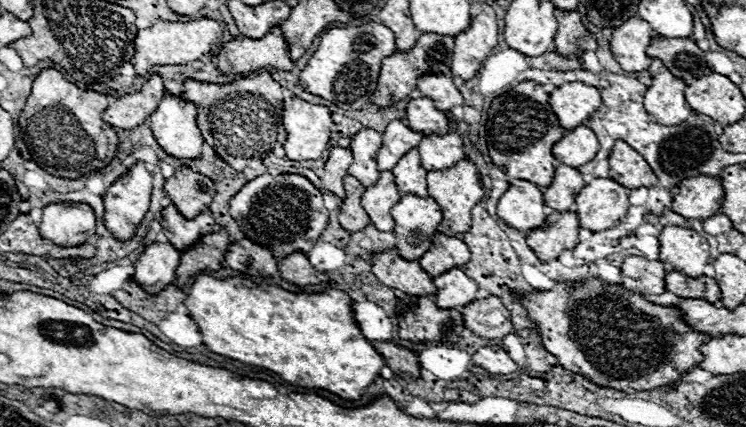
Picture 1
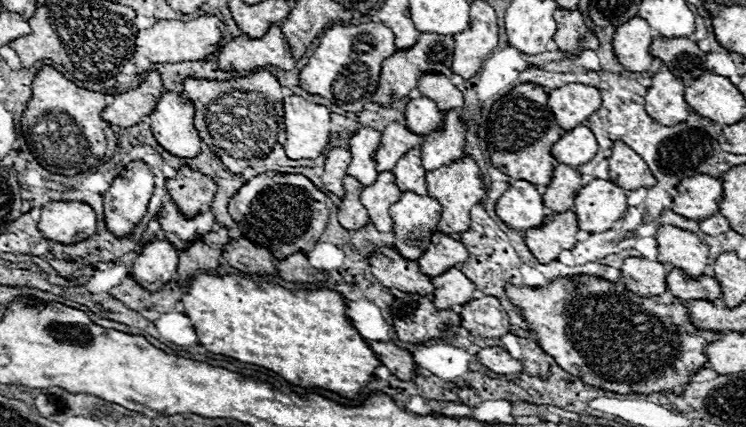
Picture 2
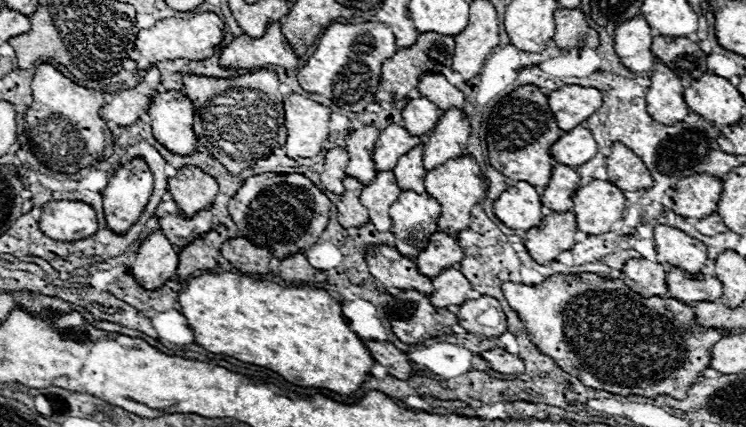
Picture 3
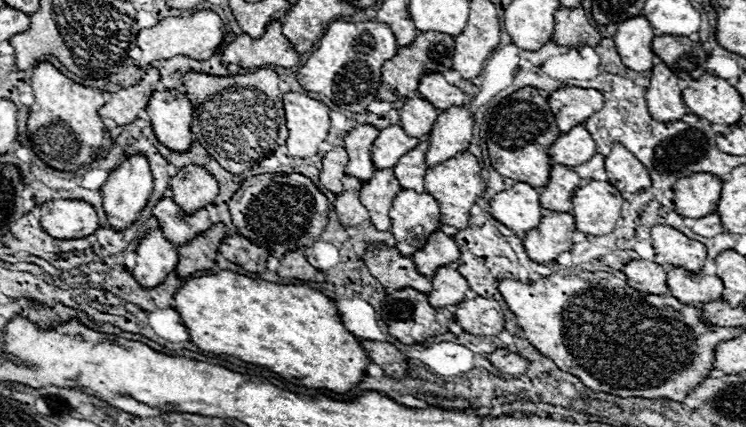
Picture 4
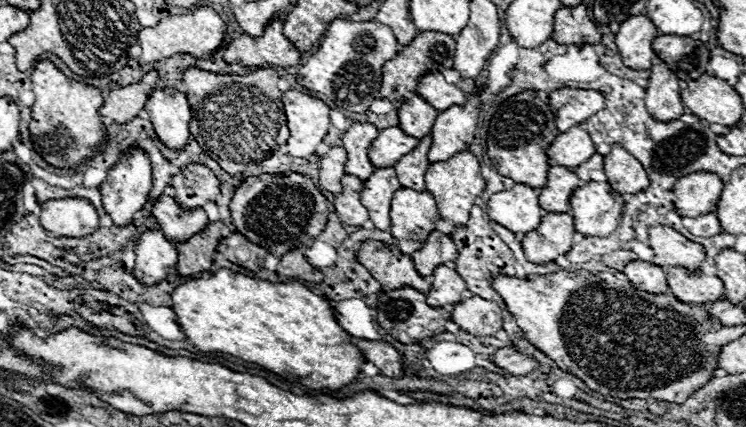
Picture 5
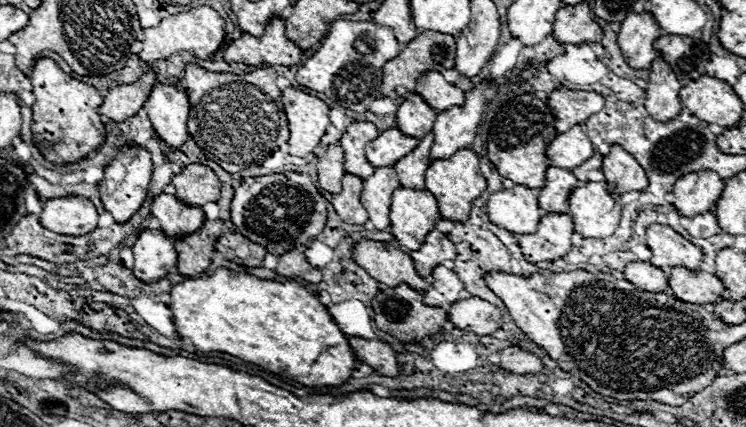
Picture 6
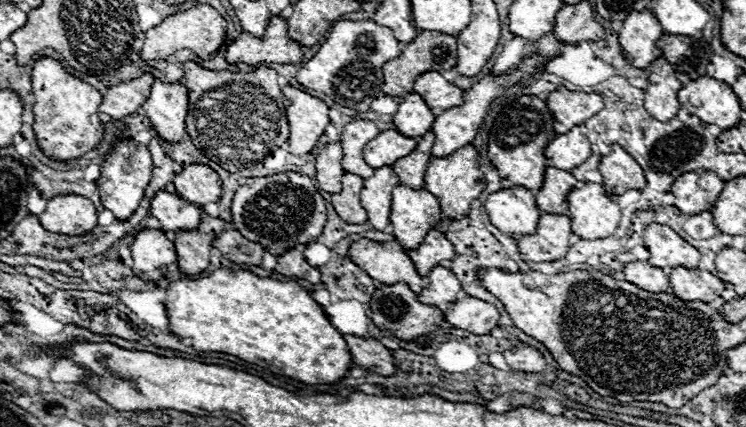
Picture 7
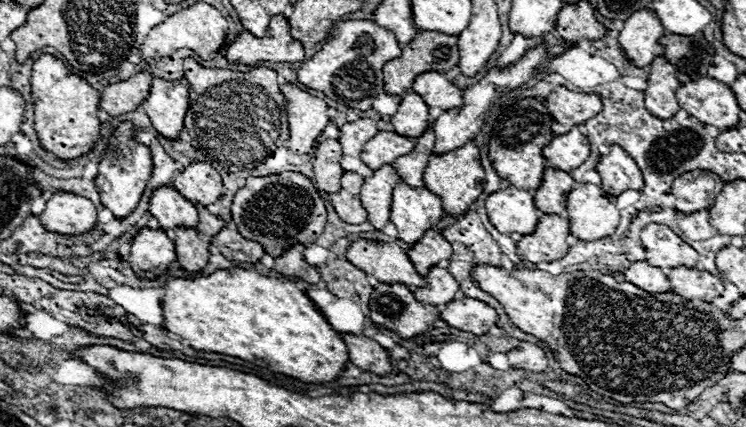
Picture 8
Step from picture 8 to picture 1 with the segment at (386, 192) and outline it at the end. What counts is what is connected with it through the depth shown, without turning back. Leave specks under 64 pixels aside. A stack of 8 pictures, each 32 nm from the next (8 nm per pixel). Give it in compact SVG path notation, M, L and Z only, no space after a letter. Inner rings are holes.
M380 172L380 180L374 186L368 186L362 194L364 210L368 212L372 224L382 232L394 230L394 218L390 216L390 208L400 200L400 190L394 184L392 172Z

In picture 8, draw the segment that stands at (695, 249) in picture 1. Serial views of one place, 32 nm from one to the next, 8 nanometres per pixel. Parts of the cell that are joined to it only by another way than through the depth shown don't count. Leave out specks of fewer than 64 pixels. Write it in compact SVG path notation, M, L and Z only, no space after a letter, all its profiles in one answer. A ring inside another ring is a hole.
M648 224L640 232L640 240L646 248L646 262L652 266L676 268L676 264L688 264L688 268L694 268L698 262L698 252L678 238L668 226Z

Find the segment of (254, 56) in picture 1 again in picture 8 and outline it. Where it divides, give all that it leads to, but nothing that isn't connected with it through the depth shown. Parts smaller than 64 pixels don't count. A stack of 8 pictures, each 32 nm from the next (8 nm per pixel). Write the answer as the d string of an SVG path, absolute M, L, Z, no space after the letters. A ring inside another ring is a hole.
M280 14L270 20L266 36L256 38L250 32L240 32L228 46L228 62L256 64L256 62L300 62L304 60L304 46L290 36L290 22Z

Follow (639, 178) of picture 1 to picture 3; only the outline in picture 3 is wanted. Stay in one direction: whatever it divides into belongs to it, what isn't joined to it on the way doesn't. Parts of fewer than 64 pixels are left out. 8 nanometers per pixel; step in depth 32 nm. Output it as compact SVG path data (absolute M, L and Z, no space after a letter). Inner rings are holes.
M620 142L612 146L612 154L606 158L606 170L608 180L612 180L612 184L616 184L620 190L636 192L652 186L652 176L646 164Z

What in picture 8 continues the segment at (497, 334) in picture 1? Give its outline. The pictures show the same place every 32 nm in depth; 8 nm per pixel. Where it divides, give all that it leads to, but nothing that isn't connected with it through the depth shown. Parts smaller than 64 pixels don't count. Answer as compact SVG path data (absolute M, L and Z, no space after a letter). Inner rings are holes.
M460 298L460 300L448 302L440 310L440 318L458 330L480 336L480 334L486 334L490 330L490 326L496 324L498 314L492 306L488 306L480 300Z

